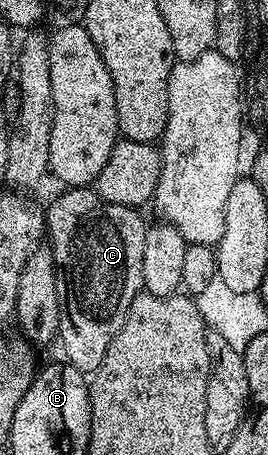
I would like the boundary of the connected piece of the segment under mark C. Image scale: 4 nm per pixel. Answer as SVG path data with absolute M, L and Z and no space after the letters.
M69 187L54 199L45 209L47 245L53 250L53 270L59 299L59 346L65 352L64 360L75 366L79 372L96 373L111 339L123 327L127 307L131 299L142 292L143 286L143 239L147 221L140 217L138 210L131 205L107 203L89 187Z

